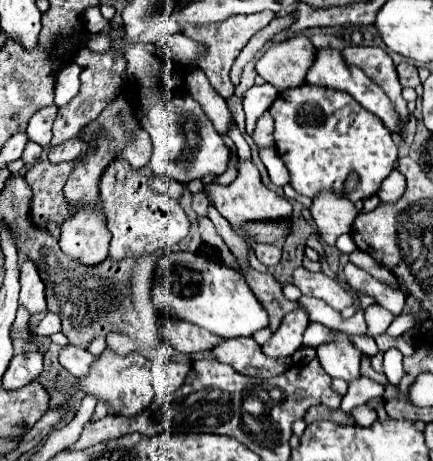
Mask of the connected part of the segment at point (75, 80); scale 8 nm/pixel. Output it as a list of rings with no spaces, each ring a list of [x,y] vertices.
[[[70,62],[66,66],[62,66],[55,77],[55,105],[60,108],[68,104],[68,102],[76,96],[80,88],[80,66],[76,62]]]

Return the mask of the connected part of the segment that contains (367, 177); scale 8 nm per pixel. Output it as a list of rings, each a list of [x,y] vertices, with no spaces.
[[[308,84],[290,88],[278,94],[270,114],[276,122],[274,140],[290,172],[290,184],[304,196],[312,198],[320,190],[344,192],[344,182],[350,174],[356,174],[358,186],[348,192],[348,198],[352,202],[370,198],[378,192],[398,158],[398,146],[384,124],[380,124],[380,118],[360,108],[346,92]]]

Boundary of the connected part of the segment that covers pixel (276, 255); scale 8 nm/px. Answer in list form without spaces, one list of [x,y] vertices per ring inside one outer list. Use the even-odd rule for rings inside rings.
[[[254,244],[254,252],[264,266],[276,266],[280,262],[280,248],[274,244]]]

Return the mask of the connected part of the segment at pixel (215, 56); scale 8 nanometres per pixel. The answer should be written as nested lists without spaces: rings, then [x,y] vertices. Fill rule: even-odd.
[[[252,14],[252,16],[234,16],[232,20],[224,20],[224,22],[218,24],[218,28],[216,28],[216,24],[214,24],[214,26],[206,26],[206,28],[194,28],[194,26],[190,26],[190,24],[184,26],[184,32],[182,32],[182,34],[192,36],[192,38],[196,38],[196,40],[200,40],[200,42],[204,42],[204,44],[208,46],[206,54],[200,56],[196,64],[198,64],[200,70],[204,70],[204,74],[206,74],[208,80],[210,80],[210,84],[214,86],[214,90],[216,90],[222,98],[230,98],[230,96],[234,94],[234,86],[232,86],[228,74],[230,74],[230,68],[232,68],[234,60],[238,58],[240,50],[248,44],[248,40],[250,40],[258,30],[262,30],[264,26],[268,26],[268,24],[272,22],[272,18],[274,18],[274,14]],[[206,32],[208,32],[208,36],[204,38]],[[212,32],[214,32],[214,36],[212,36]]]

